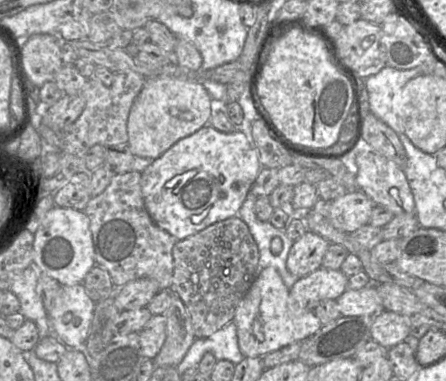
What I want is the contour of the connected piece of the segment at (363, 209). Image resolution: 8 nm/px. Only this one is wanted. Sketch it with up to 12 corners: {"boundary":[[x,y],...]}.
{"boundary":[[361,190],[331,201],[327,220],[347,234],[369,223],[375,203]]}

